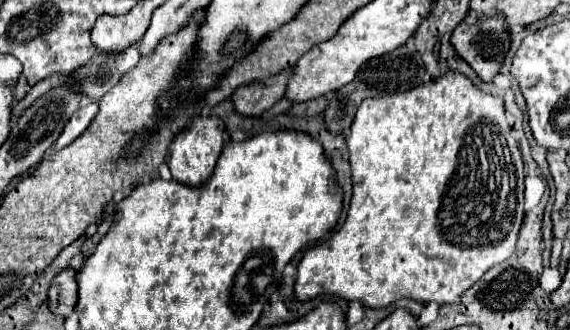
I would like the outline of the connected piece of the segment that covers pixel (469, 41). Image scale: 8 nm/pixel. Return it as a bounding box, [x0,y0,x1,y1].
[451,17,509,81]

